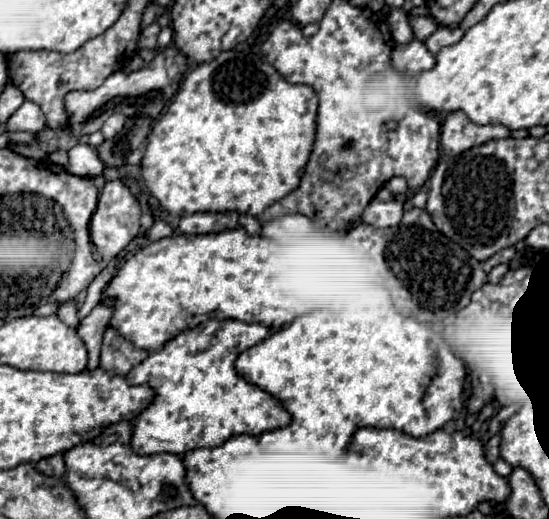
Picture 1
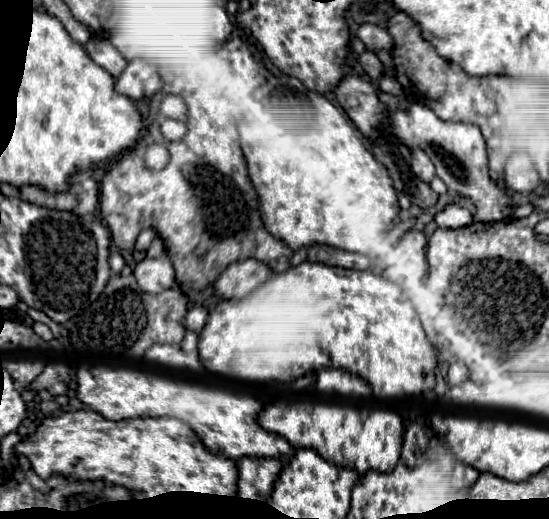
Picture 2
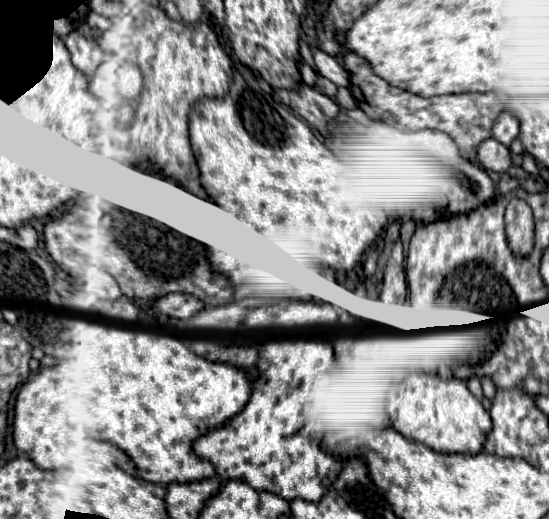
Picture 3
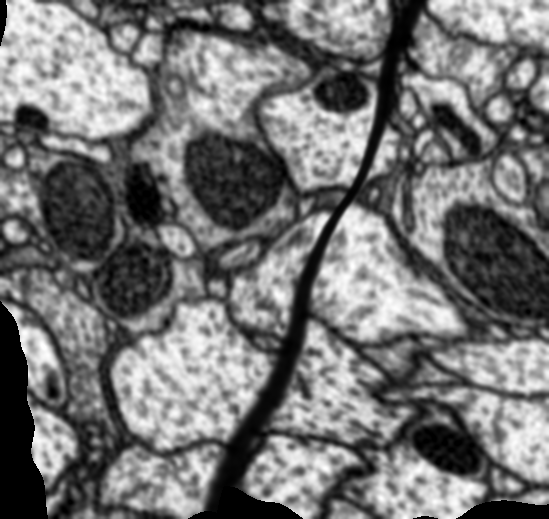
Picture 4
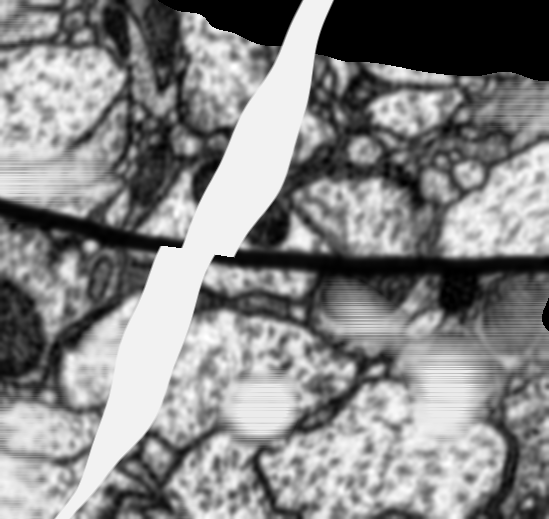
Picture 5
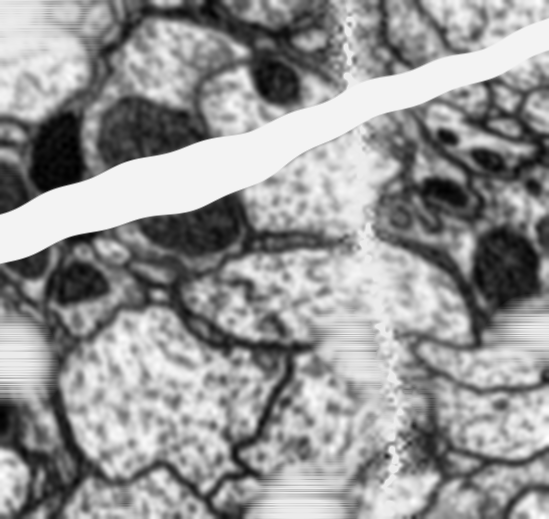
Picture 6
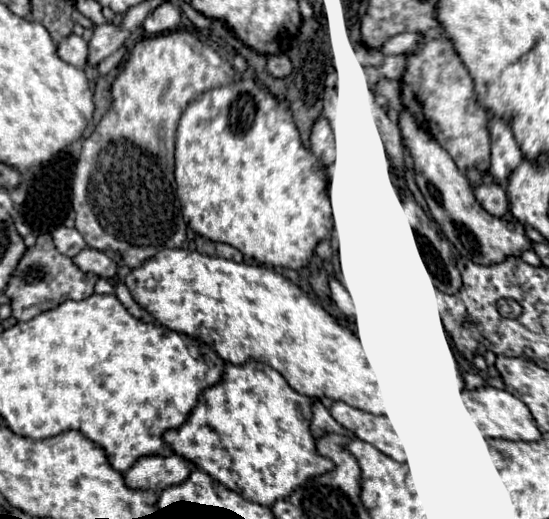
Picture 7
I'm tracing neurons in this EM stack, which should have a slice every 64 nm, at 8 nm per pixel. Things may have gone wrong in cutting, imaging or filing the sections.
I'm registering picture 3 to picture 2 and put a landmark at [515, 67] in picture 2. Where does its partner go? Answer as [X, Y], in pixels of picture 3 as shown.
[472, 81]

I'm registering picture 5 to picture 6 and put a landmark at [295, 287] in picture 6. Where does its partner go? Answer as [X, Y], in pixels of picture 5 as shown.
[257, 365]

